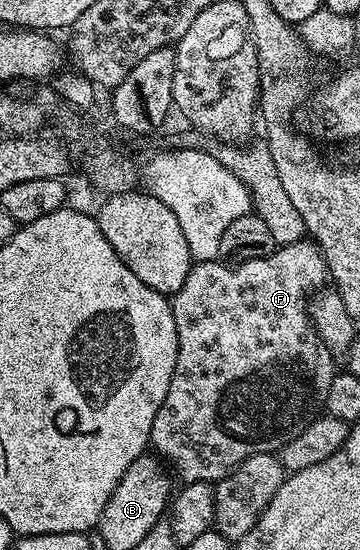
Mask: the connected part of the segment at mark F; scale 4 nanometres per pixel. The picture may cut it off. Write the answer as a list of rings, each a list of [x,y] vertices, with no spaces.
[[[309,238],[275,247],[270,256],[256,258],[252,262],[231,266],[217,258],[195,263],[191,267],[188,278],[184,278],[184,286],[180,286],[180,290],[174,293],[172,297],[176,338],[178,339],[176,366],[172,370],[172,382],[168,386],[168,394],[164,394],[164,402],[160,402],[160,406],[156,410],[156,418],[152,418],[152,430],[150,431],[150,444],[152,448],[155,448],[153,451],[163,461],[171,460],[175,470],[183,476],[183,481],[186,484],[195,484],[201,480],[220,481],[252,454],[277,453],[279,448],[284,447],[289,440],[300,435],[313,422],[314,417],[323,411],[328,398],[328,386],[332,386],[332,378],[336,375],[336,368],[330,364],[310,364],[312,316],[308,311],[308,301],[312,294],[317,293],[325,285],[322,283],[327,283],[327,280],[326,259],[322,256],[322,251],[319,250],[317,244]]]

